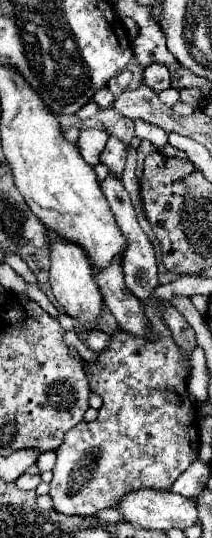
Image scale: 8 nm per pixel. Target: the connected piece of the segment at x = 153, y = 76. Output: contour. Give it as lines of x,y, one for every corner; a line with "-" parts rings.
151,64
143,72
143,82
153,92
161,92
169,88
169,70
163,64

